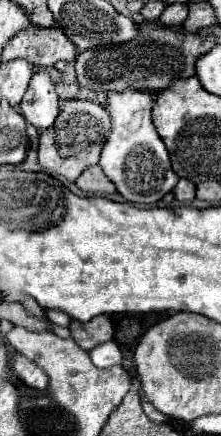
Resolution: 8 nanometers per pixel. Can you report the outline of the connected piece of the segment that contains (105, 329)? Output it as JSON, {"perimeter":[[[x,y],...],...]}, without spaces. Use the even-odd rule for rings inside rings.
{"perimeter":[[[98,315],[88,323],[82,321],[72,321],[70,323],[70,333],[74,337],[74,341],[84,349],[90,351],[94,349],[98,343],[106,343],[114,337],[114,327],[108,315]]]}

